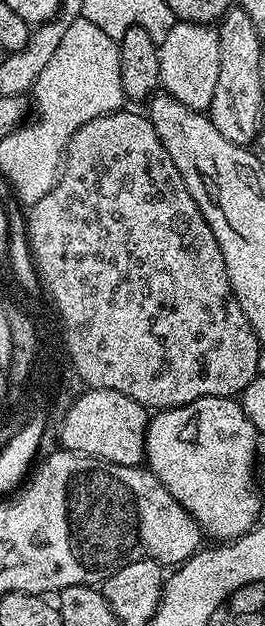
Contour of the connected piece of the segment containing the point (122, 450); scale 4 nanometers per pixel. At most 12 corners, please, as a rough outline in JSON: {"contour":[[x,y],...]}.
{"contour":[[87,389],[60,423],[61,445],[141,467],[146,407]]}

